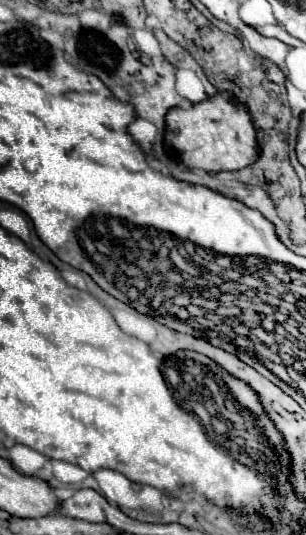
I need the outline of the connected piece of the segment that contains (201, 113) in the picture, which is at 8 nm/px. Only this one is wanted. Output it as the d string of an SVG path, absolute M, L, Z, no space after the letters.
M219 92L205 102L191 104L187 110L171 108L167 114L167 132L171 132L179 160L187 168L203 168L207 172L241 170L251 166L259 156L257 132L249 110L227 92Z

